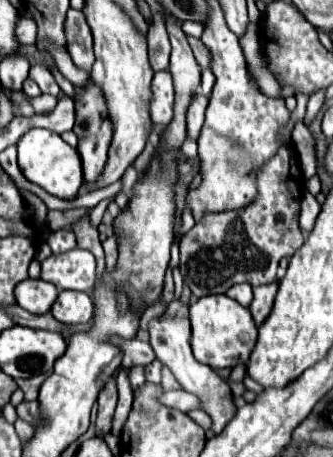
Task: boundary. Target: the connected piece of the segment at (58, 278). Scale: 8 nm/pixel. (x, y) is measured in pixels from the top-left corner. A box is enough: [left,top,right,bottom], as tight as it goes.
[41,249,95,293]

